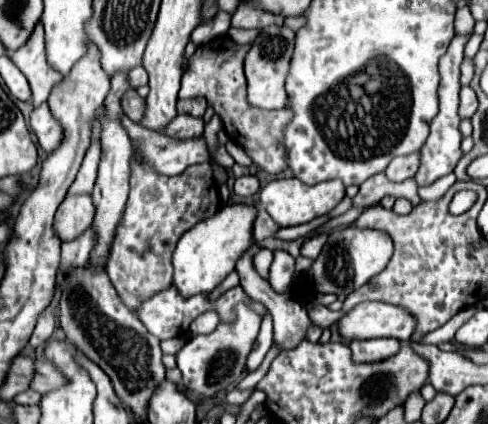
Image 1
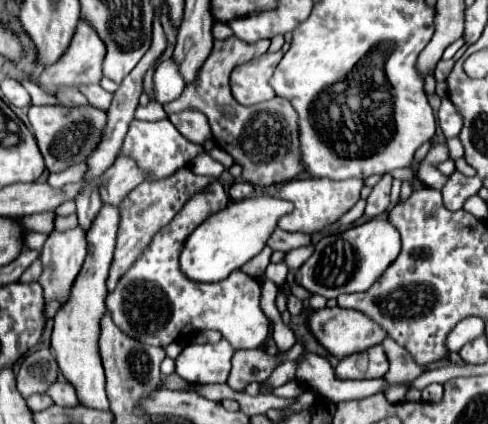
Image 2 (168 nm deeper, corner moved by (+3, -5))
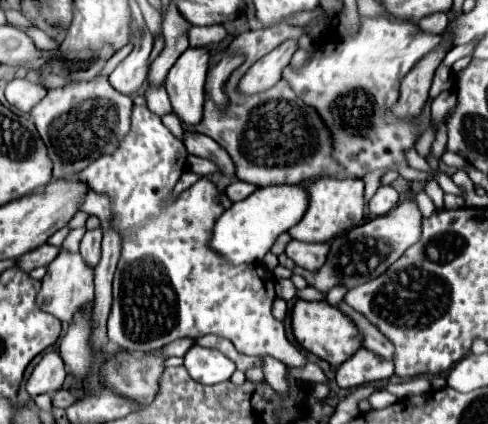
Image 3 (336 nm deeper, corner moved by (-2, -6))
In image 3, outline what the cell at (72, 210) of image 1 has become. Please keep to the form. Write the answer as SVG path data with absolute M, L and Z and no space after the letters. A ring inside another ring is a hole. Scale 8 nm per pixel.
M62 250L60 256L48 266L48 272L42 280L42 288L36 296L36 304L40 306L40 310L70 324L74 320L76 312L80 312L80 308L84 308L84 304L94 302L94 276L92 276L92 272L94 270L90 266L86 266L78 254Z

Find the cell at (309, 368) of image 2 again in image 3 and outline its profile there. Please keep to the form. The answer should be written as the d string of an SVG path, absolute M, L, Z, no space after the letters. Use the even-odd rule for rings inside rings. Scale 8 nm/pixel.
M134 106L130 132L120 142L118 150L94 160L78 174L78 178L84 178L90 188L110 198L112 228L122 236L122 254L114 274L114 304L108 318L110 342L130 352L150 352L178 338L216 334L228 338L242 354L270 354L286 366L304 366L306 358L284 336L284 324L272 316L272 302L276 298L274 286L268 286L272 284L272 272L266 272L262 264L228 264L224 256L210 248L214 224L224 212L218 204L218 196L180 194L174 202L168 200L178 182L184 154L188 154L184 144L170 134L160 116L152 114L146 106Z

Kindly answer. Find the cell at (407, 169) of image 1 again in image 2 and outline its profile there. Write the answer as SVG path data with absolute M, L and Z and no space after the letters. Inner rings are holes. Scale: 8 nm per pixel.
M387 173L381 177L381 181L373 187L371 195L367 197L367 207L365 207L365 217L375 219L381 217L389 209L389 193L391 193L391 183L393 177Z

